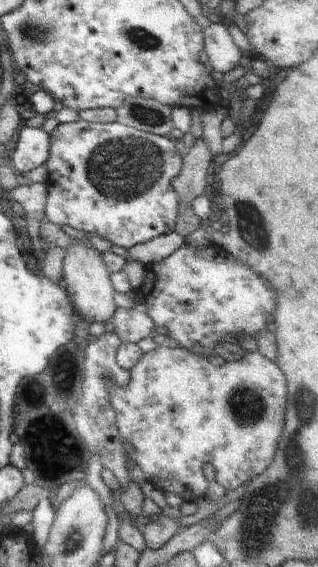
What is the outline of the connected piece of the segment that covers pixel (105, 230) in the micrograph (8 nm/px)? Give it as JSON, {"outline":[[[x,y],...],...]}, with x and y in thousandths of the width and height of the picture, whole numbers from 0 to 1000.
{"outline":[[[252,210],[220,219],[186,219],[154,236],[154,247],[154,279],[138,289],[151,298],[142,376],[145,386],[176,400],[220,399],[233,406],[321,416],[362,434],[403,439],[544,407],[560,381],[560,342],[544,317],[566,307],[575,289],[553,247],[368,213],[277,217]]]}

